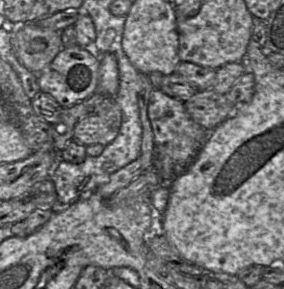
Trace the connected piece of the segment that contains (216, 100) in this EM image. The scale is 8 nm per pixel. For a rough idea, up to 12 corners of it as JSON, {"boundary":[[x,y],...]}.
{"boundary":[[213,89],[184,102],[189,116],[213,131],[235,104]]}

